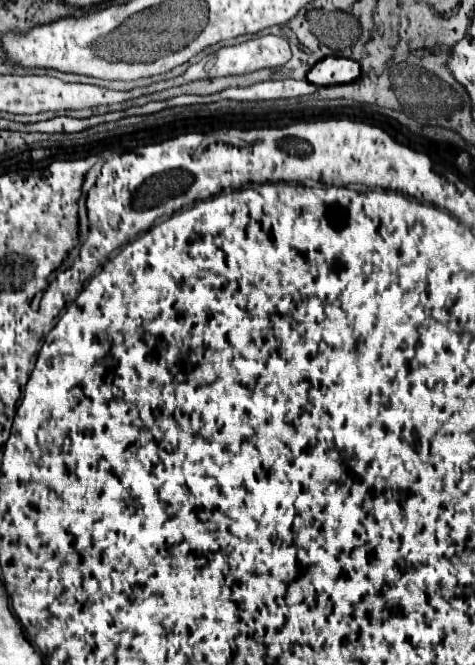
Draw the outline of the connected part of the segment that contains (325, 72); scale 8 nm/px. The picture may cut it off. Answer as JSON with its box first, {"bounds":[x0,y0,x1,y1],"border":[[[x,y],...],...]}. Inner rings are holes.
{"bounds":[307,57,361,85],"border":[[[327,57],[319,61],[309,73],[307,81],[315,85],[335,85],[335,83],[351,83],[361,75],[361,67],[357,61],[347,57]]]}

